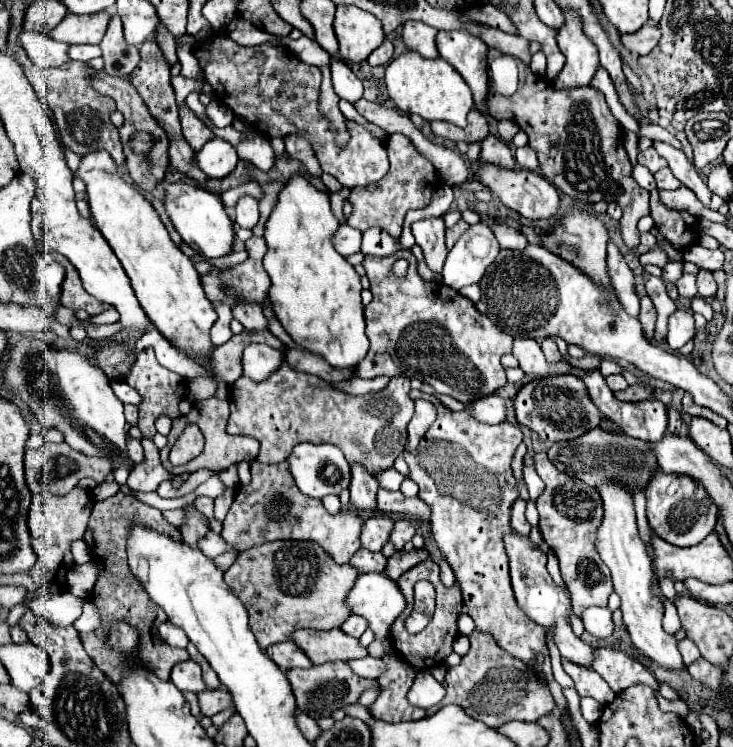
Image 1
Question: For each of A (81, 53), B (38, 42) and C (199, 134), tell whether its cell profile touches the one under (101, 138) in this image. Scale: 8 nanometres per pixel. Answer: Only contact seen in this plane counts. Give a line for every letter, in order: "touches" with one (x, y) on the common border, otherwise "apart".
A: touches (78, 60)
B: touches (57, 65)
C: apart

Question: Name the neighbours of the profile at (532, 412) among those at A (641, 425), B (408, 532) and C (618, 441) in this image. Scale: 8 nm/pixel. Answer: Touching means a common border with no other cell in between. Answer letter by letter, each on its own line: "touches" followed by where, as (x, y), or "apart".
A: touches (592, 400)
B: apart
C: touches (580, 435)

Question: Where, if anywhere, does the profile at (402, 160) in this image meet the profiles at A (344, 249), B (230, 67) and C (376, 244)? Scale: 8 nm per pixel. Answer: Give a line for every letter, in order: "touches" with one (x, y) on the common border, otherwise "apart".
A: touches (354, 227)
B: touches (383, 175)
C: touches (382, 229)

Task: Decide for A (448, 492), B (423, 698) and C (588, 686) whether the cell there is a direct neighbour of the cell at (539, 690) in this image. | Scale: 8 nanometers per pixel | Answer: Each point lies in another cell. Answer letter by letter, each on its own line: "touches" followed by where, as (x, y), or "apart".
A: touches (507, 652)
B: touches (441, 699)
C: apart

